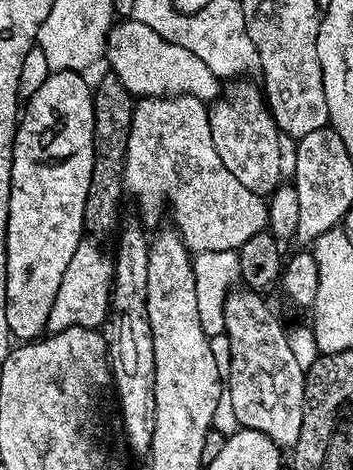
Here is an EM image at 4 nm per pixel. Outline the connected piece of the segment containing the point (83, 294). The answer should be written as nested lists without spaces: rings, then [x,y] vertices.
[[[83,239],[80,244],[76,247],[76,255],[72,255],[71,262],[68,263],[68,271],[64,271],[64,279],[60,281],[60,291],[56,293],[56,303],[52,305],[52,311],[48,315],[48,323],[46,324],[47,330],[50,333],[59,333],[65,329],[71,329],[73,325],[76,327],[84,327],[85,329],[98,329],[99,327],[105,326],[108,321],[108,314],[110,312],[110,297],[114,287],[114,260],[115,258],[109,253],[102,253],[102,249],[98,245],[93,245],[93,240]]]

